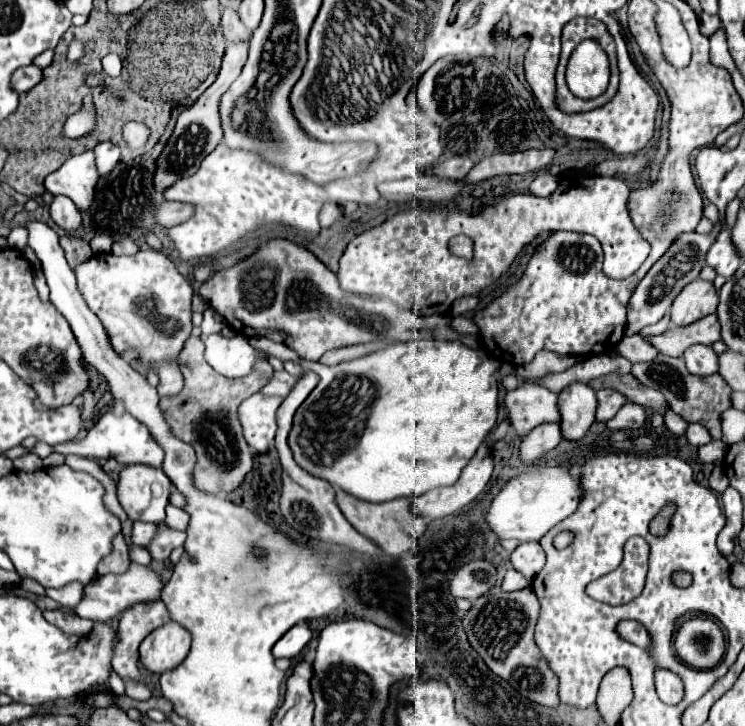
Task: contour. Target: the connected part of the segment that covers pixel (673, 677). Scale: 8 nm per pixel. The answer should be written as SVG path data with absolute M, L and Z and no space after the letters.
M657 671L655 673L655 685L657 685L657 695L669 703L677 705L683 699L683 683L681 677L673 671Z

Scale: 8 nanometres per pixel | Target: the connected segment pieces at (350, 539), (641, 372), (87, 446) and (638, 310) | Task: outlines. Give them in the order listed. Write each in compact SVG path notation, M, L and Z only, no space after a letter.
M305 371L303 377L299 377L297 385L293 387L293 391L287 395L287 399L283 401L283 405L279 407L277 411L277 437L275 437L275 445L277 445L277 451L279 451L279 457L281 457L281 467L283 467L283 477L289 477L289 479L283 479L283 493L281 493L281 499L279 499L279 505L281 505L281 513L285 517L285 521L295 529L299 531L301 535L307 535L311 539L317 539L317 541L323 541L323 543L331 543L331 545L341 545L341 547L347 547L351 551L357 551L357 553L369 553L373 555L375 553L375 545L365 539L361 533L357 533L353 529L351 523L347 523L347 519L343 517L343 513L339 511L337 503L335 503L335 491L329 483L325 483L323 479L317 479L317 477L309 477L305 475L305 471L295 463L293 459L293 453L287 445L287 435L291 431L291 421L293 421L293 415L297 411L297 407L309 397L309 393L317 387L319 383L319 375L313 373L313 371Z
M657 355L653 361L645 361L645 363L635 363L631 369L631 375L643 383L645 387L653 387L659 389L669 407L679 413L683 419L691 421L691 423L701 423L709 429L713 439L721 439L721 421L719 415L729 409L729 385L725 383L725 379L717 373L717 375L709 375L709 377L699 377L699 375L691 375L687 373L685 361L683 359L675 359L669 355Z
M105 413L95 425L93 429L83 437L83 439L75 439L75 441L69 441L65 445L57 445L55 447L57 453L73 453L73 455L79 455L79 457L89 457L89 459L109 459L113 457L117 463L121 465L149 465L149 467L155 467L159 469L161 463L163 463L163 451L161 447L155 443L155 439L149 435L149 429L139 423L137 419L133 419L133 415L129 413Z
M713 227L711 235L699 235L699 233L685 233L681 235L671 249L659 259L659 263L655 263L651 267L651 271L643 277L643 281L637 285L635 293L631 295L629 303L627 303L627 327L625 327L625 335L635 335L639 333L643 327L657 323L671 307L673 299L681 293L681 289L695 281L699 271L705 265L705 255L715 239L715 235L719 233L719 227Z

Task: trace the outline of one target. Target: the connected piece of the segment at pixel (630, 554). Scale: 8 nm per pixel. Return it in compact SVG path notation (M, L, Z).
M631 537L627 541L627 557L623 557L621 565L615 571L591 581L587 585L587 595L609 605L629 603L643 591L647 575L647 555L647 541L643 537Z

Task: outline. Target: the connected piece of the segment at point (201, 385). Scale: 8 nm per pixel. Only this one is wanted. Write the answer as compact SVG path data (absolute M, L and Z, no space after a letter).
M191 337L185 343L179 355L179 369L185 377L185 387L177 397L163 397L159 405L167 423L171 425L173 435L193 445L197 453L197 465L193 471L195 485L207 493L231 493L243 483L245 475L253 467L253 455L241 433L237 407L241 405L241 401L261 391L261 387L269 383L269 379L273 377L273 369L267 361L259 361L247 377L229 379L219 375L205 361L203 351L205 345L197 337Z

